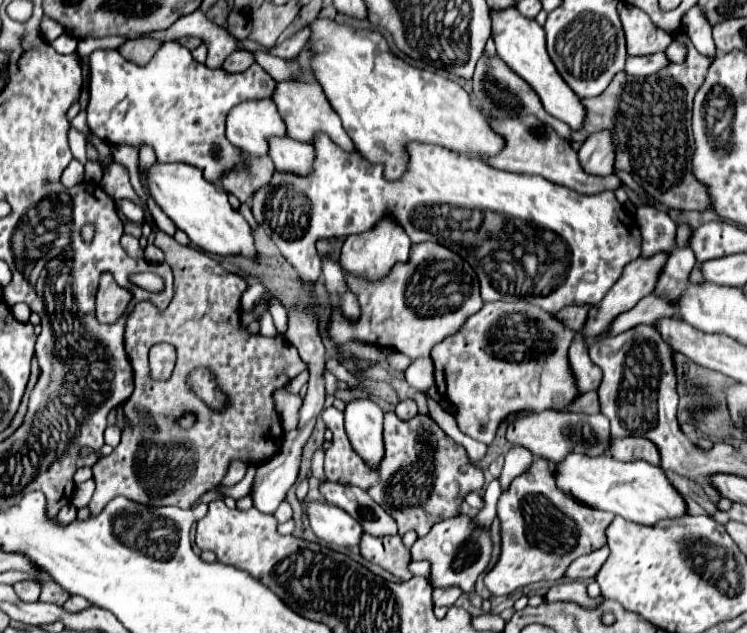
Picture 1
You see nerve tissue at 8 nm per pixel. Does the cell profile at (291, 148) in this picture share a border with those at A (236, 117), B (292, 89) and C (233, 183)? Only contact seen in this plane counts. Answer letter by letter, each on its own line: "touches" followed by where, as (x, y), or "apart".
A: touches (271, 138)
B: touches (299, 141)
C: touches (273, 162)

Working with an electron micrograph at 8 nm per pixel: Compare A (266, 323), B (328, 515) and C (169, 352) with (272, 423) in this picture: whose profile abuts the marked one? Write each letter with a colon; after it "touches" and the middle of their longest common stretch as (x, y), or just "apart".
A: touches (268, 337)
B: apart
C: touches (174, 365)

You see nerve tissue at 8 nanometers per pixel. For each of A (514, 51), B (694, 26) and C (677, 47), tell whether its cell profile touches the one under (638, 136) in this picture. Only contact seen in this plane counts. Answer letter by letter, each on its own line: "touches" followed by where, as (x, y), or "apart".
A: touches (586, 113)
B: touches (697, 50)
C: touches (686, 55)

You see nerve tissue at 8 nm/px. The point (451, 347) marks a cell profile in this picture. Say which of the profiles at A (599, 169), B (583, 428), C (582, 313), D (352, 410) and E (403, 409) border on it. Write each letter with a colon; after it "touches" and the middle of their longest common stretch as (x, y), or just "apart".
A: apart
B: touches (537, 411)
C: touches (561, 324)
D: apart
E: apart

